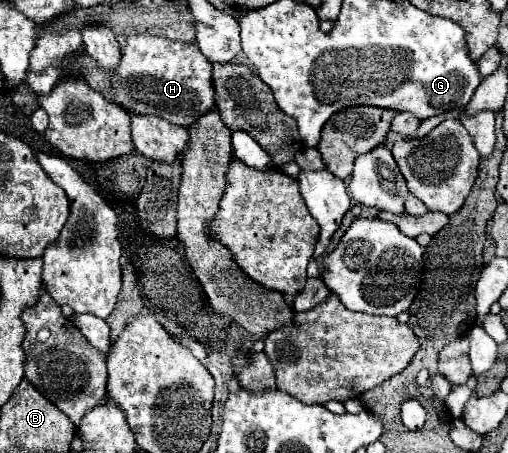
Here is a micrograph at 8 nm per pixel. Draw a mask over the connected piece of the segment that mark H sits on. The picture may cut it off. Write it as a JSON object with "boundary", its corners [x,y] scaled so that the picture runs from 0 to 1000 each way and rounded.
{"boundary":[[[254,79],[246,88],[246,102],[238,106],[238,132],[226,150],[195,150],[179,124],[171,124],[167,110],[148,115],[148,124],[104,137],[85,155],[81,163],[53,155],[49,181],[61,190],[61,199],[73,212],[93,212],[104,190],[128,172],[128,168],[152,168],[167,177],[179,194],[199,203],[207,221],[226,225],[242,243],[278,252],[278,256],[313,256],[337,274],[376,283],[392,256],[419,243],[419,163],[415,163],[415,137],[400,124],[392,102],[384,93],[352,93],[352,88],[325,88],[309,79]]]}

